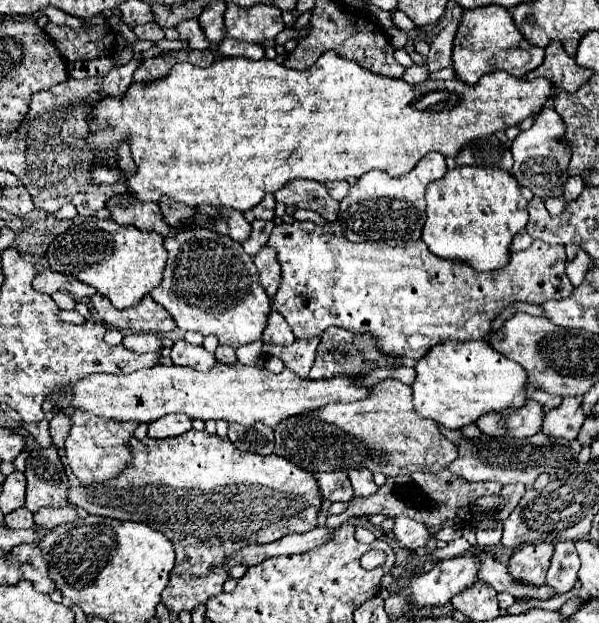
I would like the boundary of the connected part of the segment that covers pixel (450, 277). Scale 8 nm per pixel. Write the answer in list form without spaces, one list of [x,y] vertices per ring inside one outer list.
[[[296,221],[292,225],[274,225],[266,243],[278,251],[282,267],[282,283],[272,301],[272,307],[284,315],[296,337],[322,335],[330,325],[352,329],[354,333],[370,333],[378,339],[384,353],[396,357],[420,359],[432,345],[454,337],[456,341],[484,339],[490,333],[496,315],[514,303],[546,303],[550,299],[570,297],[574,287],[566,275],[566,253],[562,245],[548,245],[540,239],[518,253],[510,253],[508,265],[494,271],[476,271],[464,261],[450,261],[428,251],[424,241],[392,247],[384,241],[352,243],[344,237],[340,225],[326,223],[324,227],[310,221]]]

